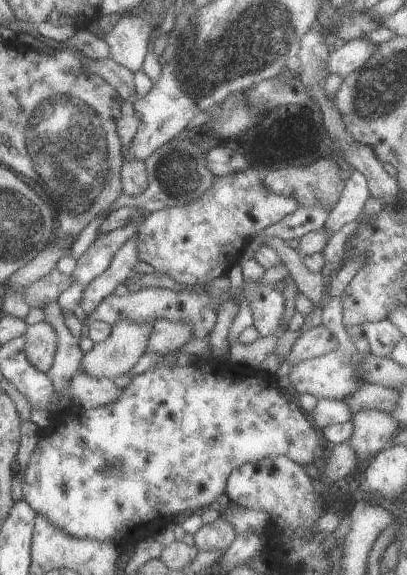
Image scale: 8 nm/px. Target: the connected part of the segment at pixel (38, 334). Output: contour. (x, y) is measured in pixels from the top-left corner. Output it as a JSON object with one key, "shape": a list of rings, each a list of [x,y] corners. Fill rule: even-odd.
{"shape":[[[44,322],[27,326],[22,335],[23,354],[27,362],[36,371],[45,374],[53,363],[56,333],[49,324]]]}

